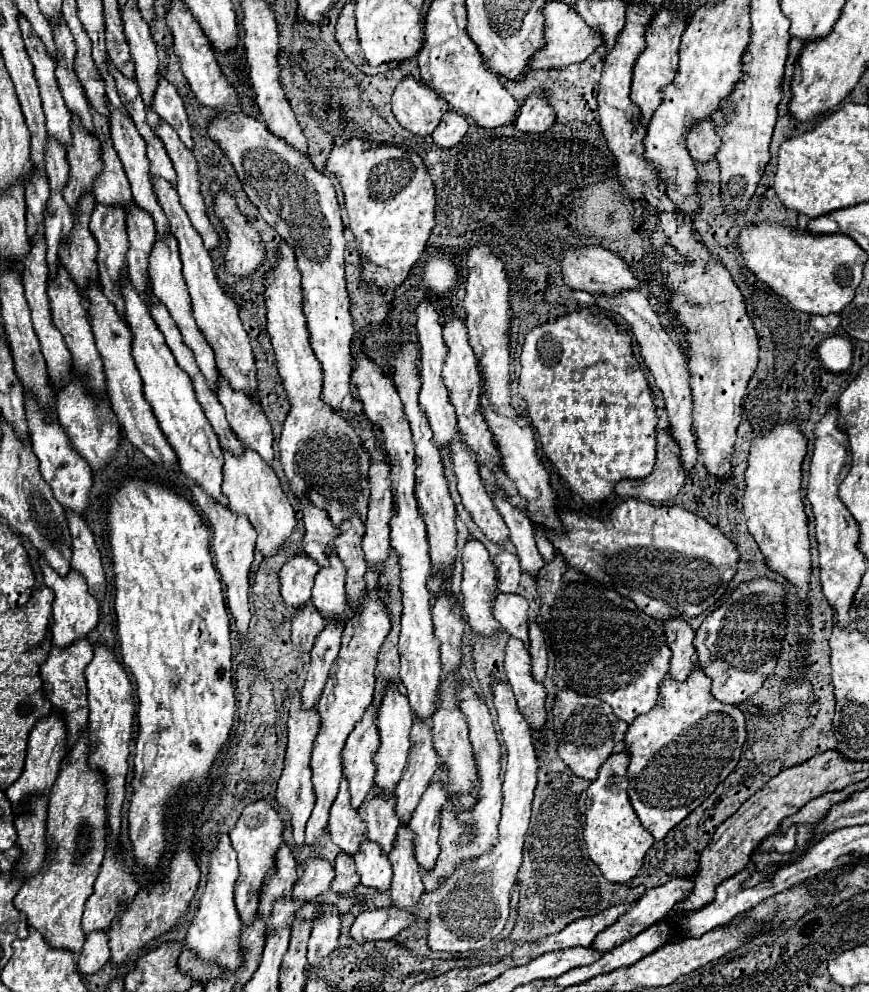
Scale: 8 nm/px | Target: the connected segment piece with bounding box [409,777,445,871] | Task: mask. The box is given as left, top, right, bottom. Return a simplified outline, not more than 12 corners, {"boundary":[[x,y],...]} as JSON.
{"boundary":[[443,789],[423,793],[409,829],[415,861],[423,871],[439,855],[439,807]]}

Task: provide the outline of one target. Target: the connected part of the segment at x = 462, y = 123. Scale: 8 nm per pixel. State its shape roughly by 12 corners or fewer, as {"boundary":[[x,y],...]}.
{"boundary":[[447,111],[431,133],[439,147],[455,147],[467,131],[467,119]]}

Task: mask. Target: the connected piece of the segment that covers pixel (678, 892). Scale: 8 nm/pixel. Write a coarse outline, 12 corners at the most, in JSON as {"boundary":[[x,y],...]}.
{"boundary":[[691,877],[649,891],[591,947],[607,953],[683,901]]}

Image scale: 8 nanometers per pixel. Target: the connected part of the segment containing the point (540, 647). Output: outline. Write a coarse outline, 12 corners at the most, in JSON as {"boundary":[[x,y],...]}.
{"boundary":[[529,625],[529,653],[533,677],[545,679],[547,649],[541,625]]}

